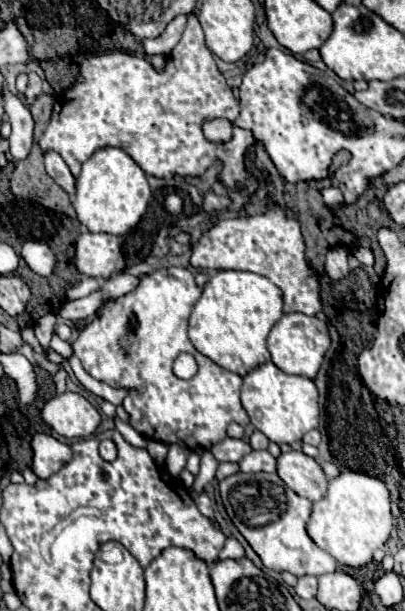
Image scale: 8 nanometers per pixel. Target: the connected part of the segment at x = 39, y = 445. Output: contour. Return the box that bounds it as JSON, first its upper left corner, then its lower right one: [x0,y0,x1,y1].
[31,433,71,479]

